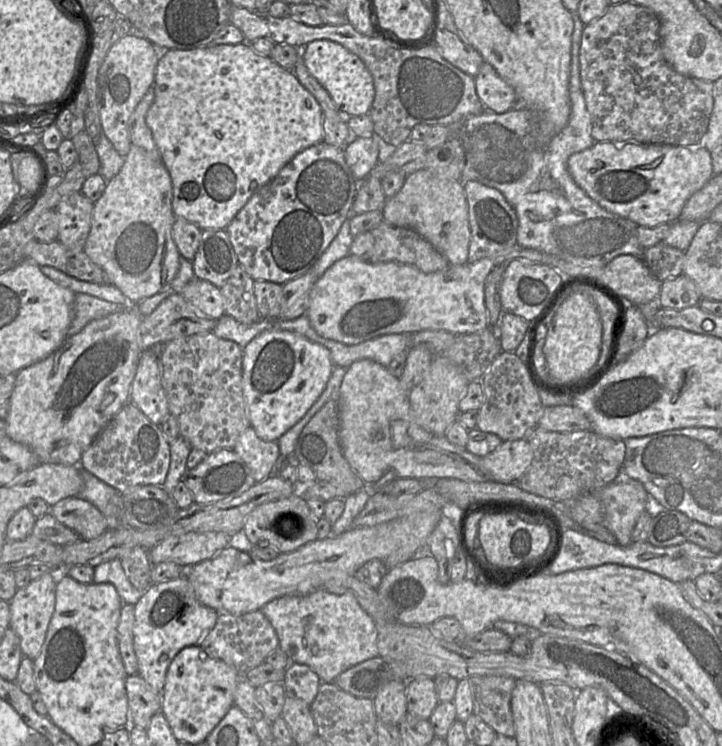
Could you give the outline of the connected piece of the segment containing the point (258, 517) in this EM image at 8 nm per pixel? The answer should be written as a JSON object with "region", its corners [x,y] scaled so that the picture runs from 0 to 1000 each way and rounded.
{"region":[[[414,662],[371,672],[353,680],[334,710],[355,731],[356,720],[373,727],[386,741],[404,740],[440,720],[439,697],[425,670]]]}

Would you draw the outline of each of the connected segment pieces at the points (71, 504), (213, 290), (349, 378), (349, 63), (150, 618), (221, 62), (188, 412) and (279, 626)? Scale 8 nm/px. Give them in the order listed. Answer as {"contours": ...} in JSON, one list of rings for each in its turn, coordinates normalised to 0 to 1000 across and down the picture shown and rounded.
{"contours":[[[[108,665],[90,668],[69,680],[78,697],[105,713],[114,724],[129,724],[150,710],[150,697],[125,673]]],[[[269,373],[253,385],[251,393],[276,421],[299,429],[312,424],[305,386],[289,377]]],[[[499,481],[479,493],[470,523],[470,590],[476,613],[504,647],[517,649],[539,631],[550,639],[590,643],[608,641],[632,641],[655,646],[680,643],[669,623],[668,613],[657,610],[644,599],[625,594],[614,583],[590,578],[576,566],[564,525],[553,507],[518,483]]],[[[445,52],[421,62],[417,78],[428,98],[453,121],[472,153],[478,157],[511,153],[519,130],[517,103],[494,74],[467,56]]],[[[258,773],[211,783],[187,810],[186,823],[184,866],[191,905],[220,929],[227,922],[231,898],[247,874],[259,866],[274,866],[303,827],[301,819],[273,803]]],[[[342,56],[287,62],[269,67],[234,66],[217,86],[212,119],[215,130],[202,153],[201,166],[209,176],[220,212],[237,237],[240,284],[244,291],[255,292],[278,307],[312,308],[346,264],[374,244],[411,205],[449,186],[447,150],[436,130],[414,110],[406,95],[391,91],[373,75],[357,72]]],[[[291,444],[234,457],[220,480],[234,551],[247,564],[249,583],[266,601],[287,609],[306,602],[323,602],[335,579],[346,572],[335,523],[337,465],[320,456],[303,453]]],[[[435,791],[424,798],[398,798],[375,804],[360,818],[380,840],[386,855],[386,869],[406,887],[424,890],[436,899],[446,914],[461,912],[479,897],[524,879],[524,845],[521,832],[485,796],[465,796]]]]}

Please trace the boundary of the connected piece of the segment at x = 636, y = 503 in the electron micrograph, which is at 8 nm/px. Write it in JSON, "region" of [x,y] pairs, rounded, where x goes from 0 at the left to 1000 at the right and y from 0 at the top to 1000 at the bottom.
{"region":[[[863,631],[859,633],[850,646],[825,660],[837,684],[837,704],[849,714],[853,728],[867,732],[875,727],[877,708],[888,692],[895,686],[895,676],[899,662],[891,649],[871,641]]]}

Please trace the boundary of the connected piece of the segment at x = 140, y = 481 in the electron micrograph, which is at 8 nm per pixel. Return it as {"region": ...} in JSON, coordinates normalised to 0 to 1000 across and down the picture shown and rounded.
{"region":[[[177,539],[114,609],[109,626],[170,660],[187,651],[226,651],[235,619],[235,592],[222,570],[209,566],[190,544]]]}

